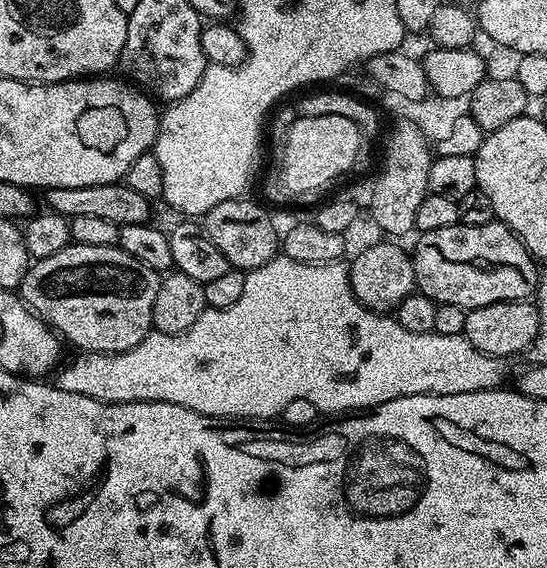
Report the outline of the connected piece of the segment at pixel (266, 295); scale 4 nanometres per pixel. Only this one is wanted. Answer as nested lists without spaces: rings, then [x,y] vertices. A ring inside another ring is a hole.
[[[336,263],[331,266],[332,278],[329,281],[304,281],[301,285],[252,285],[245,284],[242,299],[234,303],[234,307],[221,309],[205,308],[204,313],[185,333],[166,335],[165,333],[151,332],[134,347],[125,353],[90,353],[80,355],[73,365],[65,364],[59,370],[60,381],[58,388],[62,391],[74,391],[78,395],[86,395],[90,399],[109,401],[115,405],[130,403],[131,401],[161,401],[162,403],[178,403],[190,411],[198,411],[207,417],[231,417],[233,419],[276,419],[281,416],[283,408],[294,399],[308,399],[314,407],[324,415],[343,415],[349,411],[363,411],[372,409],[376,405],[386,403],[390,399],[399,397],[414,397],[417,395],[458,395],[459,393],[473,393],[483,389],[494,389],[501,384],[504,377],[505,362],[498,357],[487,357],[479,353],[473,345],[462,335],[438,335],[437,333],[415,333],[406,331],[395,316],[377,313],[374,309],[365,309],[354,295],[352,284],[348,278],[349,266]]]

